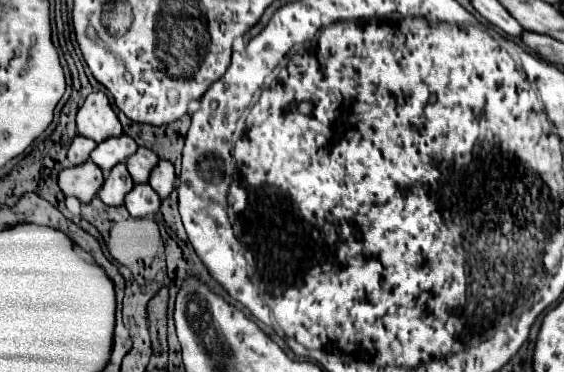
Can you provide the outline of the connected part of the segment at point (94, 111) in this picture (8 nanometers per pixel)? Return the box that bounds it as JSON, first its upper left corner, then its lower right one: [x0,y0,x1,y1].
[77,93,123,143]

